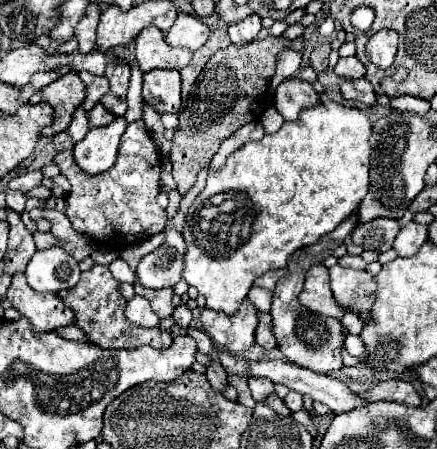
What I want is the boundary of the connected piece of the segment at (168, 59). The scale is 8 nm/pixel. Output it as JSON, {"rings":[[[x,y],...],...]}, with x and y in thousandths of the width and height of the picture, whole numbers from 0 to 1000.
{"rings":[[[330,62],[311,85],[311,134],[325,160],[375,151],[416,156],[439,134],[439,116],[426,107],[394,107],[375,89],[375,71],[362,62]]]}

